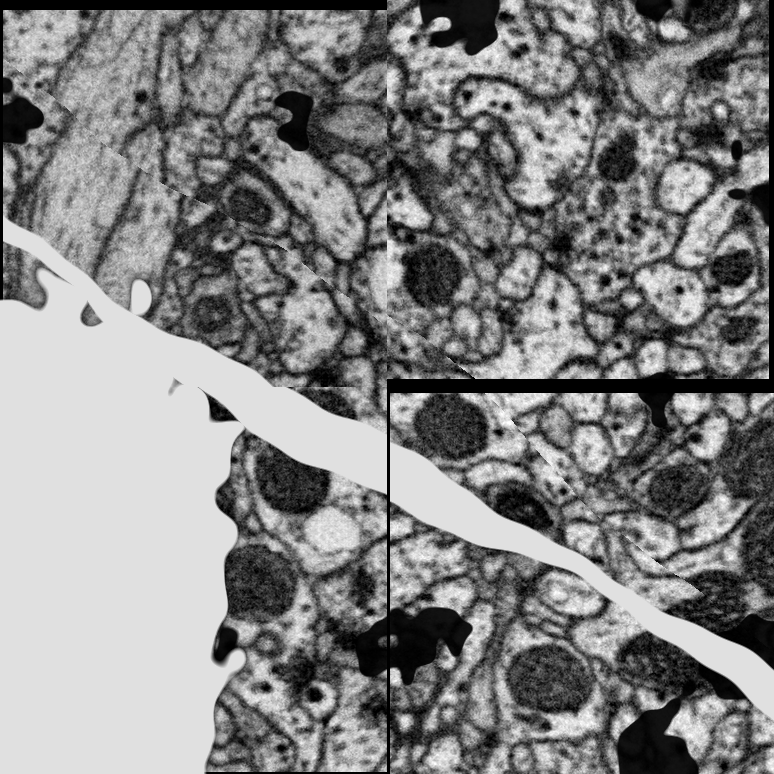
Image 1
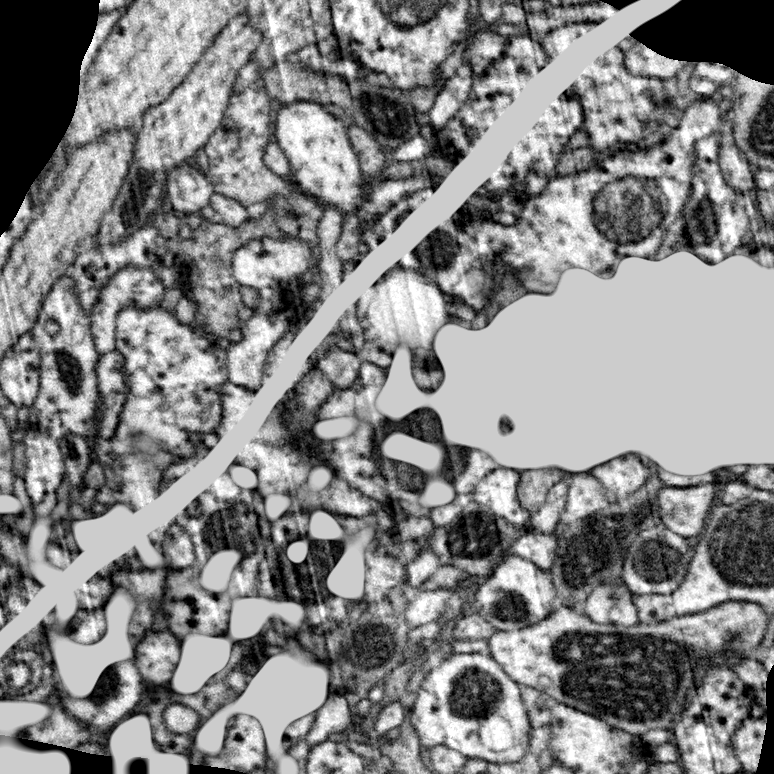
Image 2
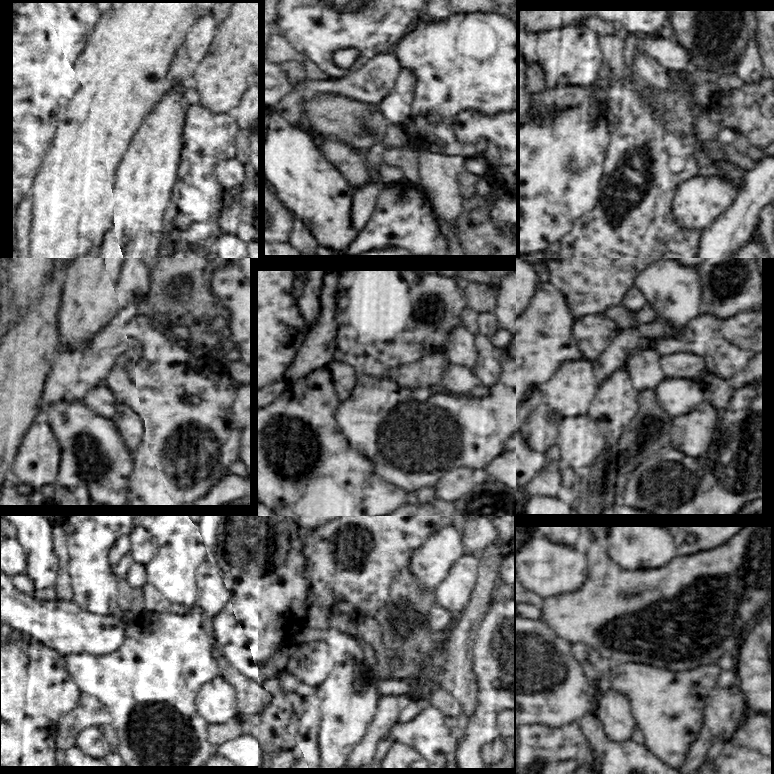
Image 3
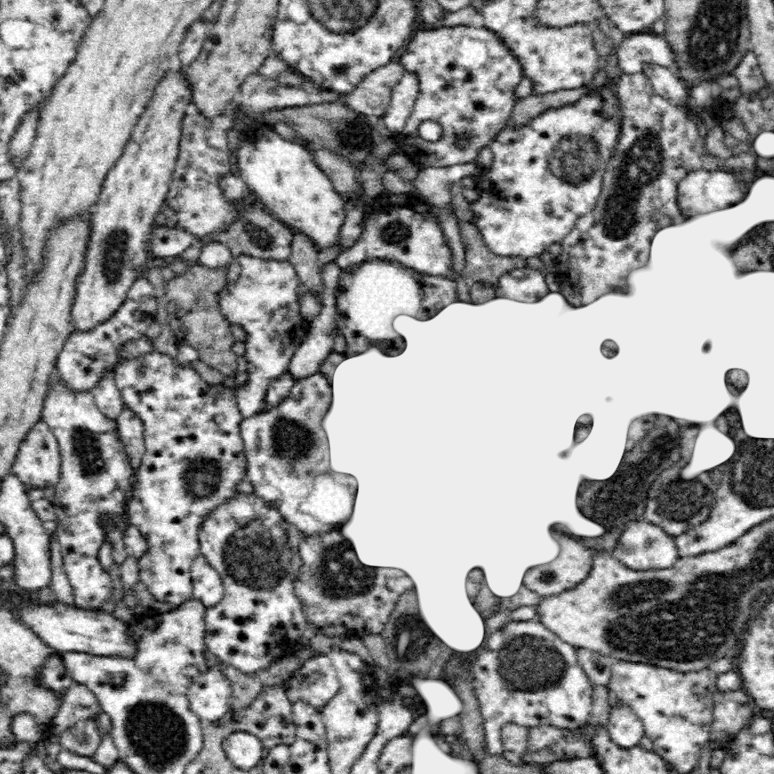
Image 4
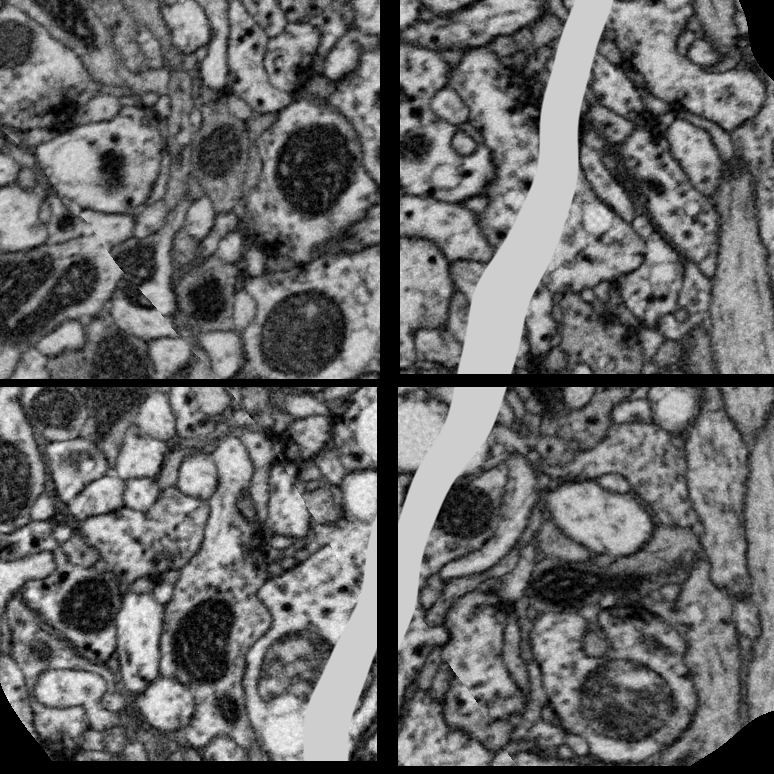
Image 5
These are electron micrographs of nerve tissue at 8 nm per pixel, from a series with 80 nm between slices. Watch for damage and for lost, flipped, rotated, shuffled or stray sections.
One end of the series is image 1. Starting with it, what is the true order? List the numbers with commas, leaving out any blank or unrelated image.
1, 3, 4, 2, 5

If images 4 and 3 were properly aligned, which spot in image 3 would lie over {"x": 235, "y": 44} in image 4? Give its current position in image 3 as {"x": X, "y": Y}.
{"x": 244, "y": 36}

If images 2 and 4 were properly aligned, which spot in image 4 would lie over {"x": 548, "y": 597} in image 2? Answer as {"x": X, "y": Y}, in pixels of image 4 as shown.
{"x": 579, "y": 555}

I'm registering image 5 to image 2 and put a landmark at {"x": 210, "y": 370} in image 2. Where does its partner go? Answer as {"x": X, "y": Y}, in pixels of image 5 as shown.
{"x": 553, "y": 273}

